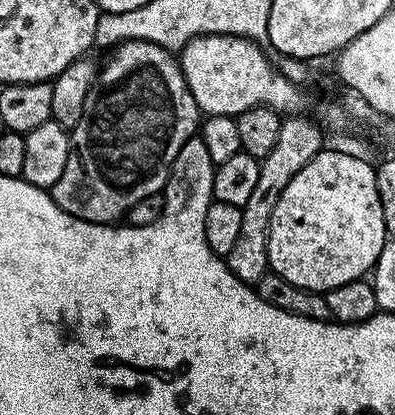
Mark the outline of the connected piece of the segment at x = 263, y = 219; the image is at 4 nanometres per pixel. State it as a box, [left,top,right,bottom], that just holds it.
[226,114,325,285]

